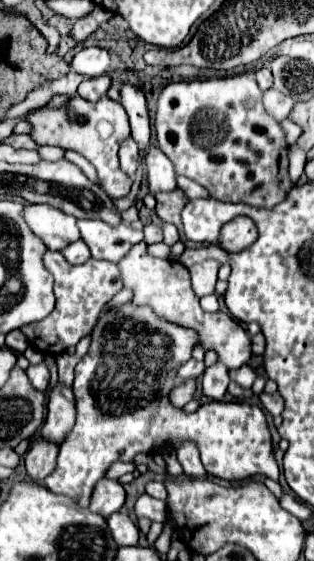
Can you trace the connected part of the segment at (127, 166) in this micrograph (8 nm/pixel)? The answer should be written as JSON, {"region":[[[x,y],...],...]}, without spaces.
{"region":[[[128,137],[124,143],[122,143],[122,149],[120,149],[120,169],[132,177],[138,169],[138,163],[140,163],[140,151],[138,151],[138,145],[134,143],[132,137]]]}

